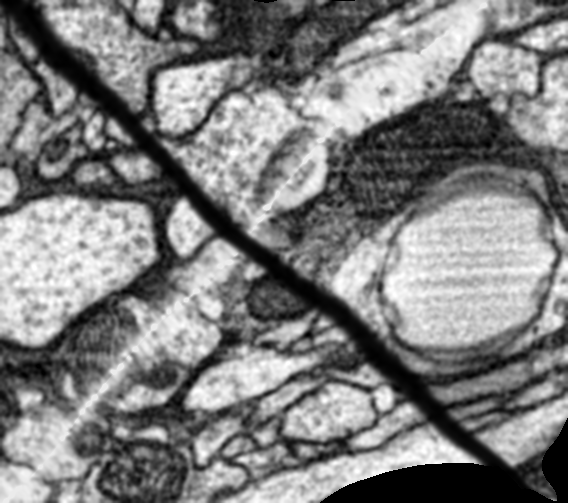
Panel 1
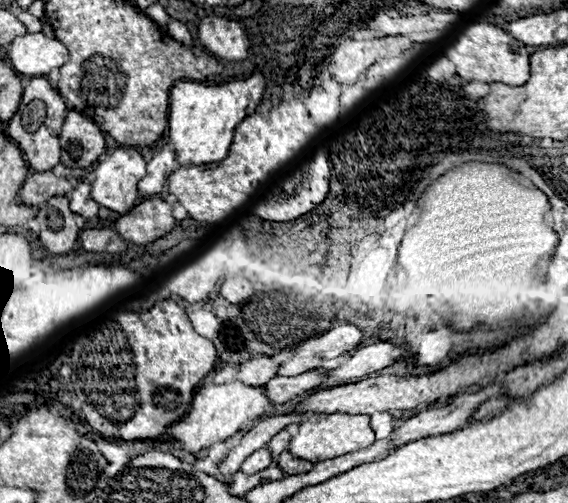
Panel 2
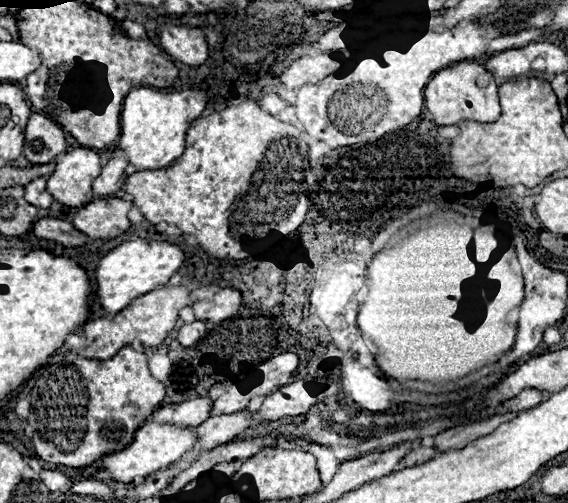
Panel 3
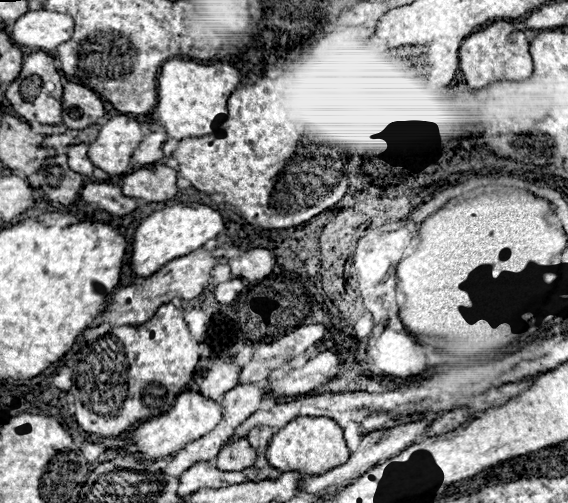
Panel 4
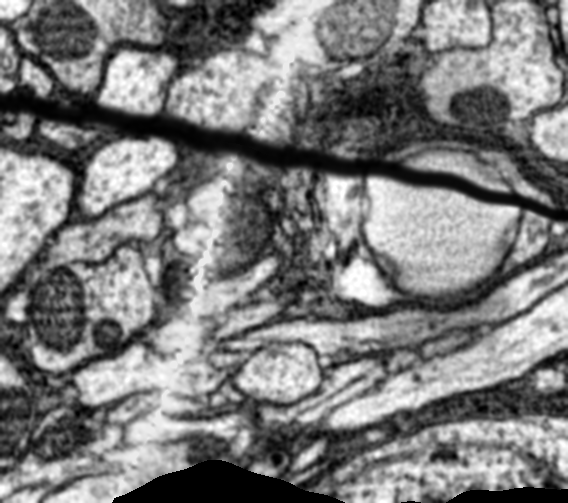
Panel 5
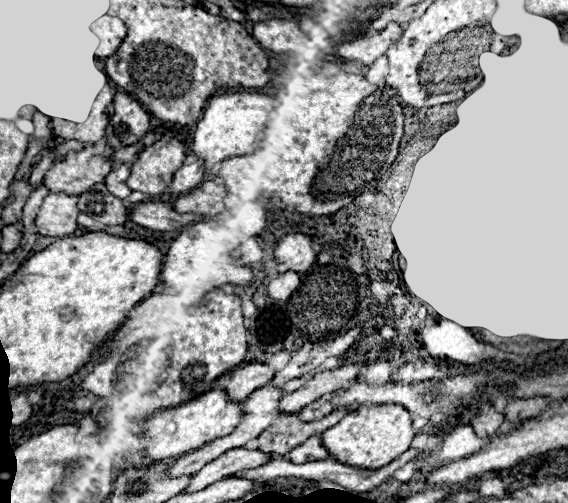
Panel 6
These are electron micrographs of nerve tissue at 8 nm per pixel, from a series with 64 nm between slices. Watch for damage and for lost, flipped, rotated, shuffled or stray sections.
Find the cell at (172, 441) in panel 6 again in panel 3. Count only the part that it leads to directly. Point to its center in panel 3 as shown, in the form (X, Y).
(156, 446)

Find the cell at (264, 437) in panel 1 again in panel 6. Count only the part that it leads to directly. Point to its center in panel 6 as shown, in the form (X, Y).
(320, 409)

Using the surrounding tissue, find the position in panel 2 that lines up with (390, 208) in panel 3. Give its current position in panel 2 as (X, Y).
(414, 172)

